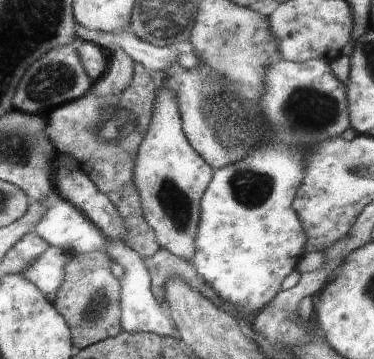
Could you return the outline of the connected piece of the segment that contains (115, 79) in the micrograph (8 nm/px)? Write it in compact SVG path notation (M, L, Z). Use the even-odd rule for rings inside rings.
M115 49L105 75L101 75L93 83L93 93L97 93L99 97L123 93L132 83L134 69L133 59L123 49Z

